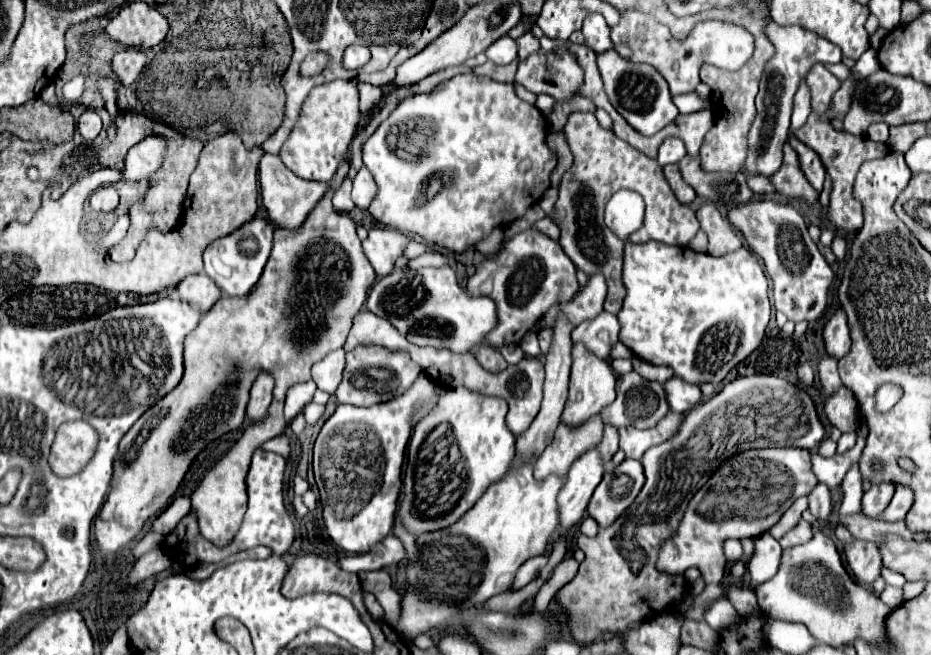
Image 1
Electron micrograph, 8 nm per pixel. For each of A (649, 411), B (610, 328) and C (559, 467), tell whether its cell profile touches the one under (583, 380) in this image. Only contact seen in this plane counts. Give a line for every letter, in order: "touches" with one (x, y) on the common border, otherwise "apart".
A: touches (615, 395)
B: touches (591, 351)
C: touches (578, 425)

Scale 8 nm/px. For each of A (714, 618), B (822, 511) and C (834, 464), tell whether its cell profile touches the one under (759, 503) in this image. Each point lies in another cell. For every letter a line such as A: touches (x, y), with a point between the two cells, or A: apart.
A: touches (716, 599)
B: touches (812, 489)
C: touches (811, 468)

